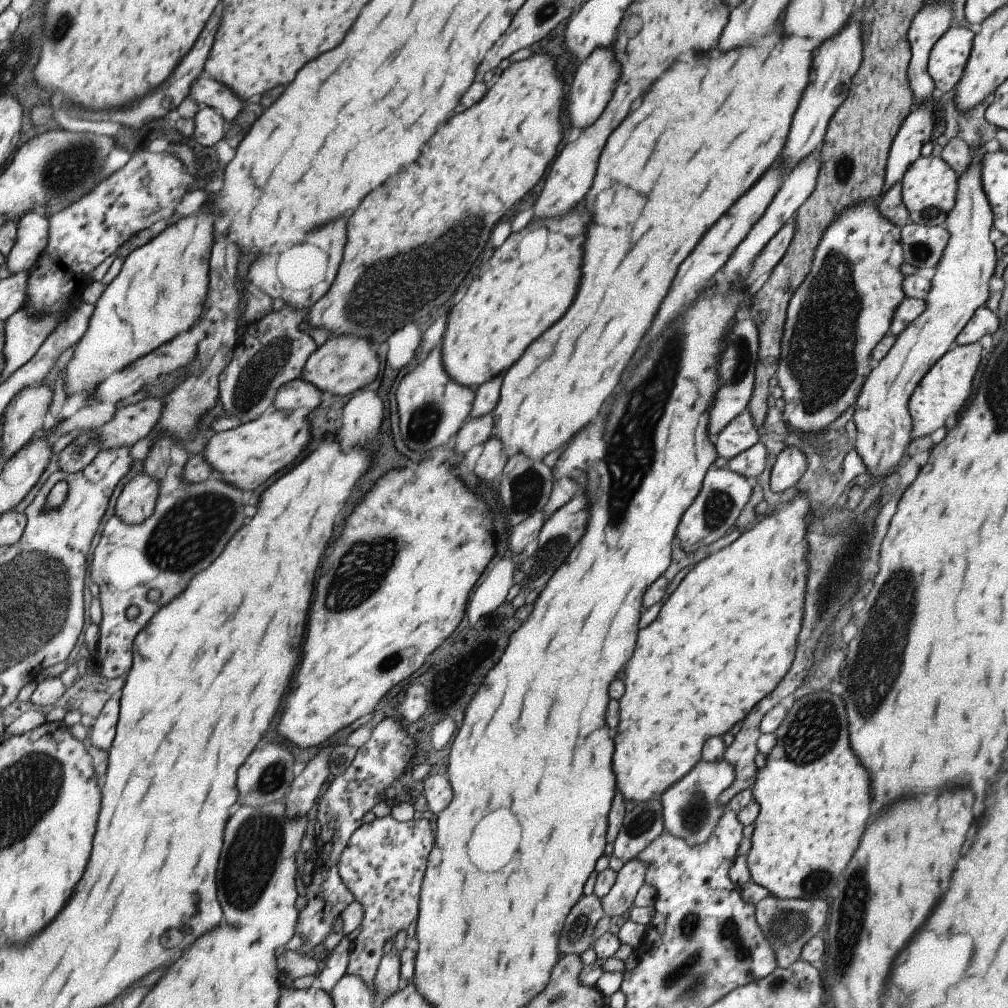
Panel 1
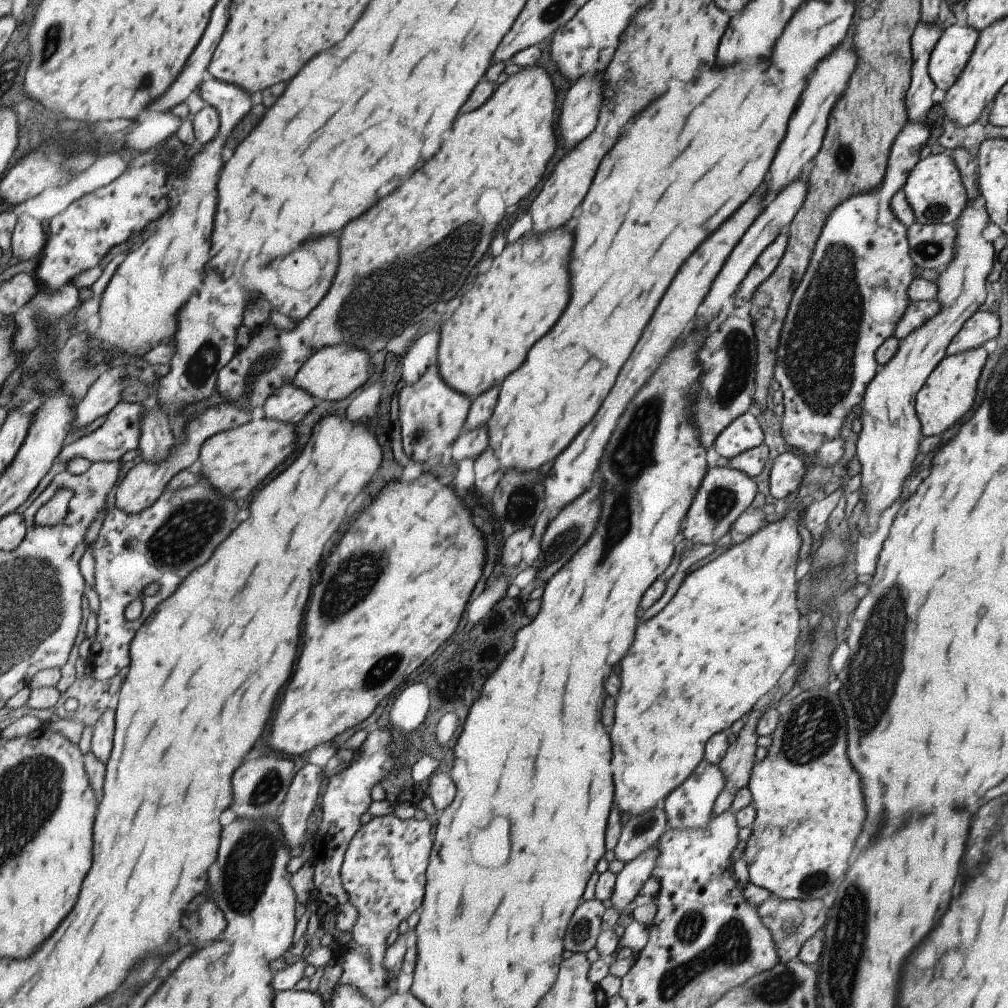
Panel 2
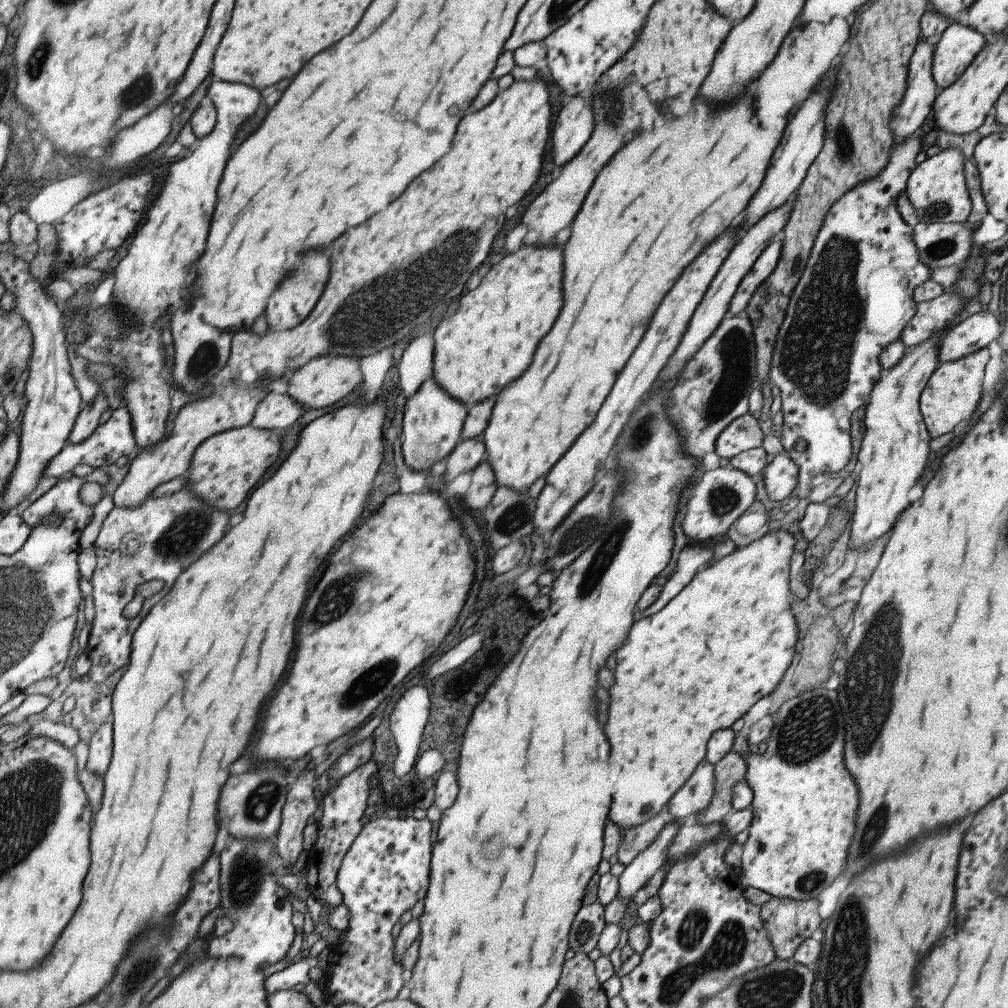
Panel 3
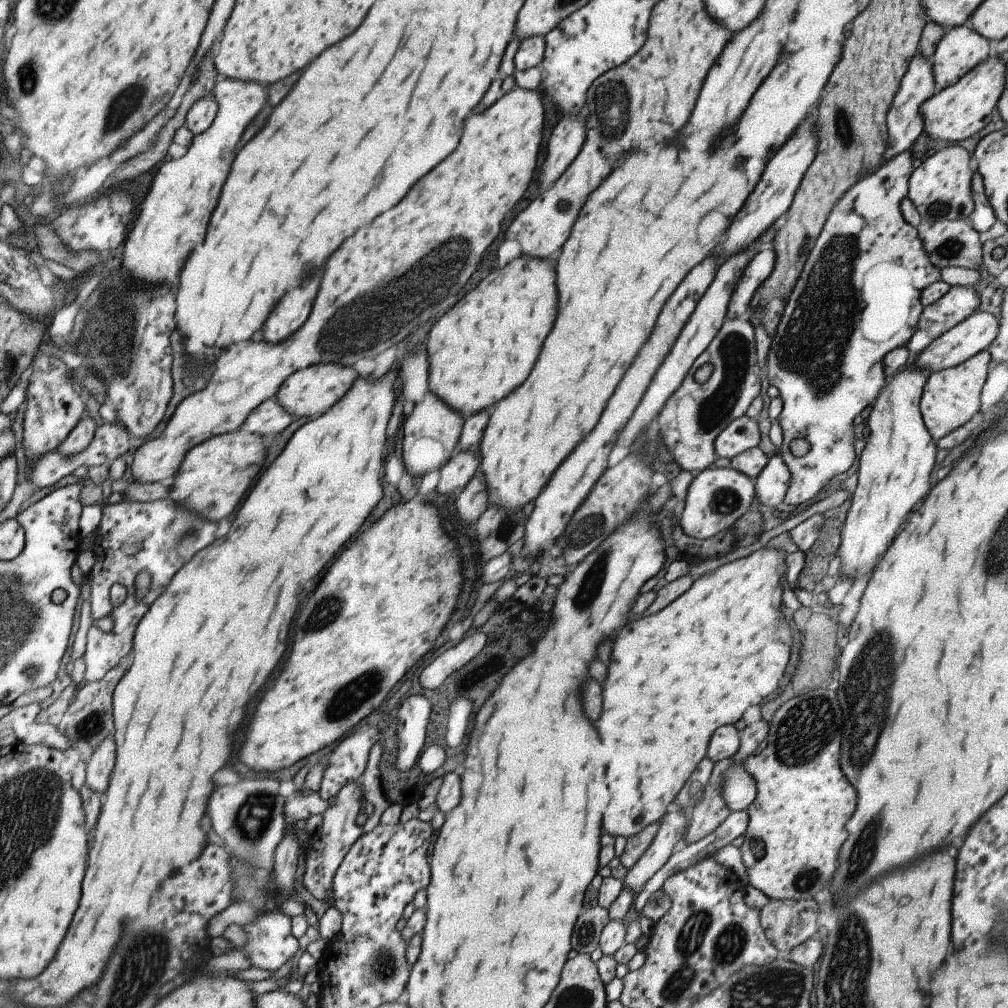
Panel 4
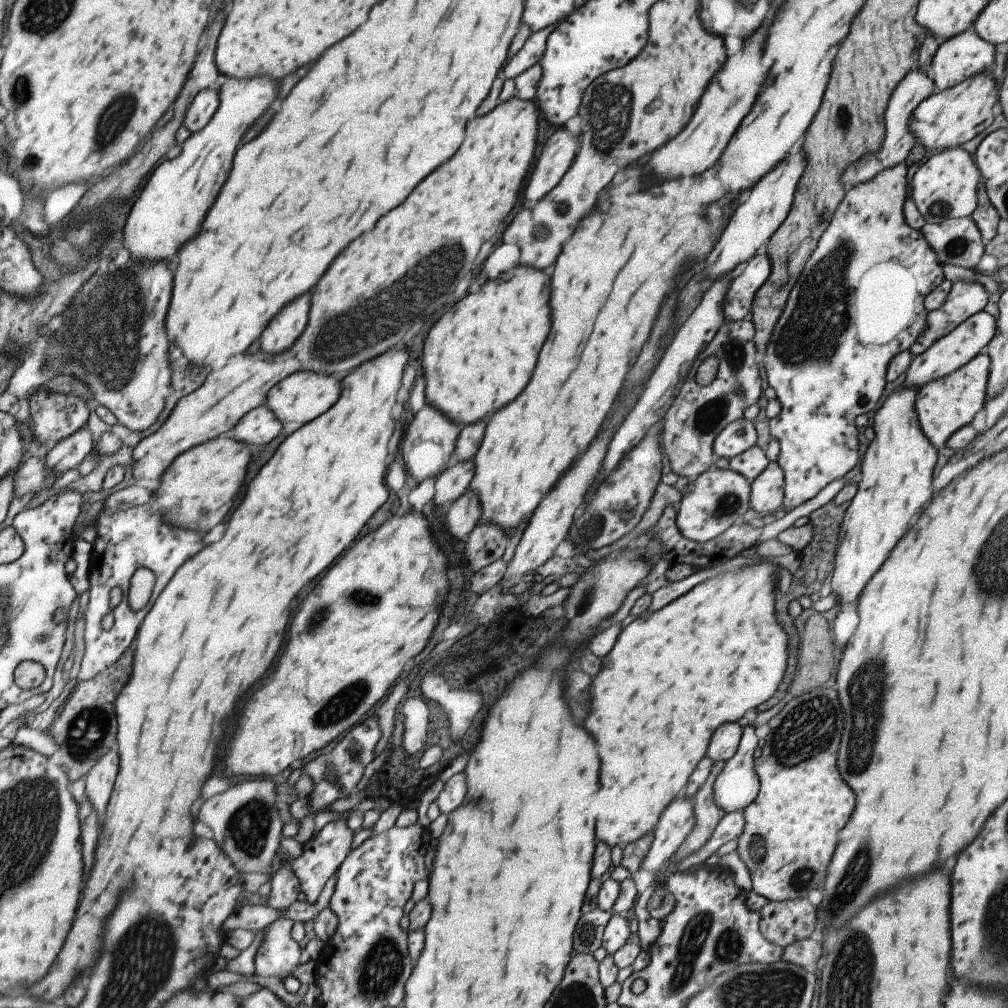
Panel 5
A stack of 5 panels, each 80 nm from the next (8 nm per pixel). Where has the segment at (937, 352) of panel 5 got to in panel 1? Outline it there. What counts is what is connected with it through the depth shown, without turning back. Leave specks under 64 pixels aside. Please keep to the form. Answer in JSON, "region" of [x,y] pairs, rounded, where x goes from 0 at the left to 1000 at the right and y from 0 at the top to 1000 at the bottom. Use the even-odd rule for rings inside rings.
{"region":[[[977,303],[970,304],[957,323],[946,335],[946,341],[958,342],[970,338],[976,331],[984,332],[991,328],[990,315]]]}

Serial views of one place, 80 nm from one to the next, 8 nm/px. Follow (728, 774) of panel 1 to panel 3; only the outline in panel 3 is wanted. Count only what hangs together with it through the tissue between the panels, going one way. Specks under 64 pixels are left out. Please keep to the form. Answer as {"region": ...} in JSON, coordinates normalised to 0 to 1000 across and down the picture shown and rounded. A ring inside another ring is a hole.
{"region":[[[697,753],[661,796],[662,806],[672,818],[677,818],[684,808],[690,810],[701,802],[708,788],[708,774],[708,759]]]}

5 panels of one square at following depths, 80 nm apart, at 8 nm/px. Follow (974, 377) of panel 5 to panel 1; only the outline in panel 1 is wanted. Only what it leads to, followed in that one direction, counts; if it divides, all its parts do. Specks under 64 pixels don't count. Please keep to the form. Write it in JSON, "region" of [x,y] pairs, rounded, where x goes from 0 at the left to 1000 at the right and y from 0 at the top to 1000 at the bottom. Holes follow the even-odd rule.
{"region":[[[970,338],[958,342],[945,340],[943,346],[933,353],[925,364],[914,374],[910,383],[901,395],[901,408],[905,415],[903,435],[909,436],[924,431],[932,423],[936,423],[938,415],[953,407],[953,403],[959,399],[961,383],[969,361],[973,359],[973,342]]]}

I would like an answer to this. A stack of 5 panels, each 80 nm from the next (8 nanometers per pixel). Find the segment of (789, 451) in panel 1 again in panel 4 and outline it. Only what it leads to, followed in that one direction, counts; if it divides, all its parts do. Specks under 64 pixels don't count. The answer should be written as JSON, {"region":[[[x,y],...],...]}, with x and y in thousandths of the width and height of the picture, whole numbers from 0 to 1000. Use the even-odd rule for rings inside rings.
{"region":[[[774,449],[759,459],[747,477],[748,490],[755,500],[769,503],[776,498],[784,477],[784,468]]]}

